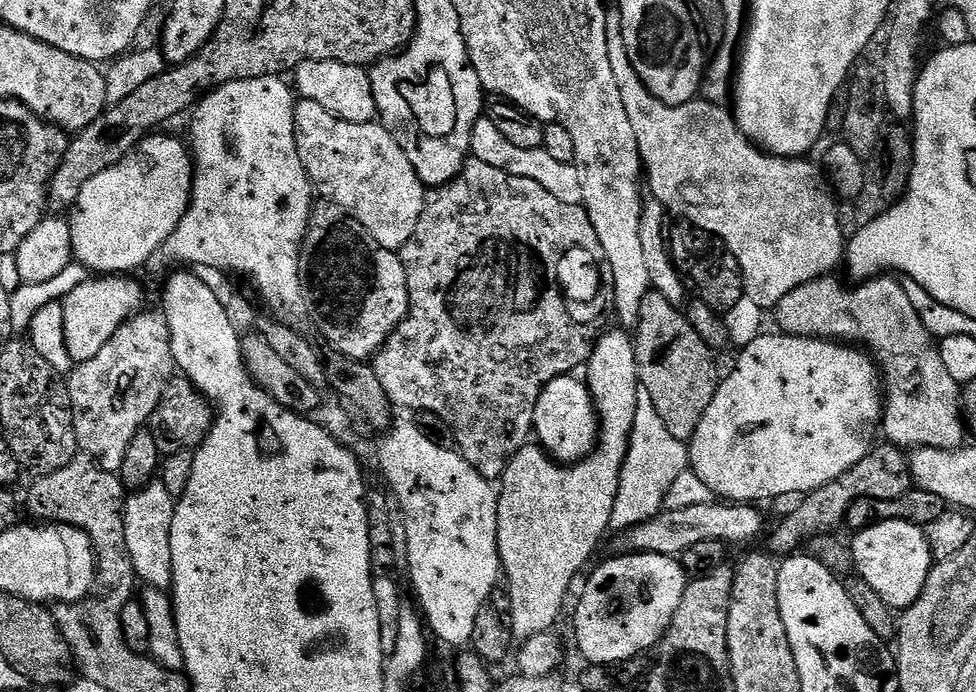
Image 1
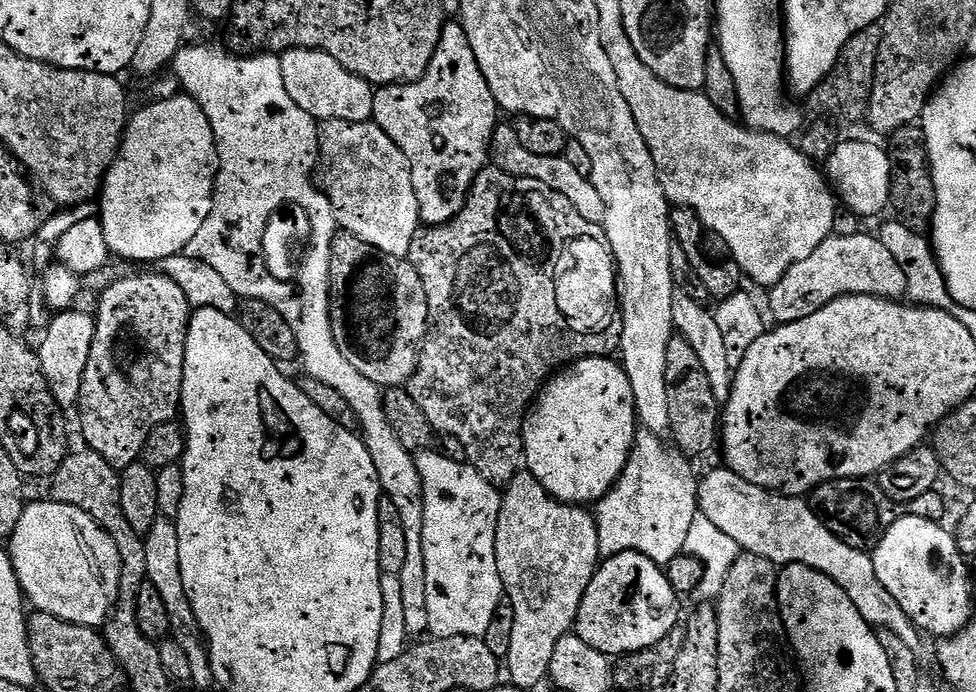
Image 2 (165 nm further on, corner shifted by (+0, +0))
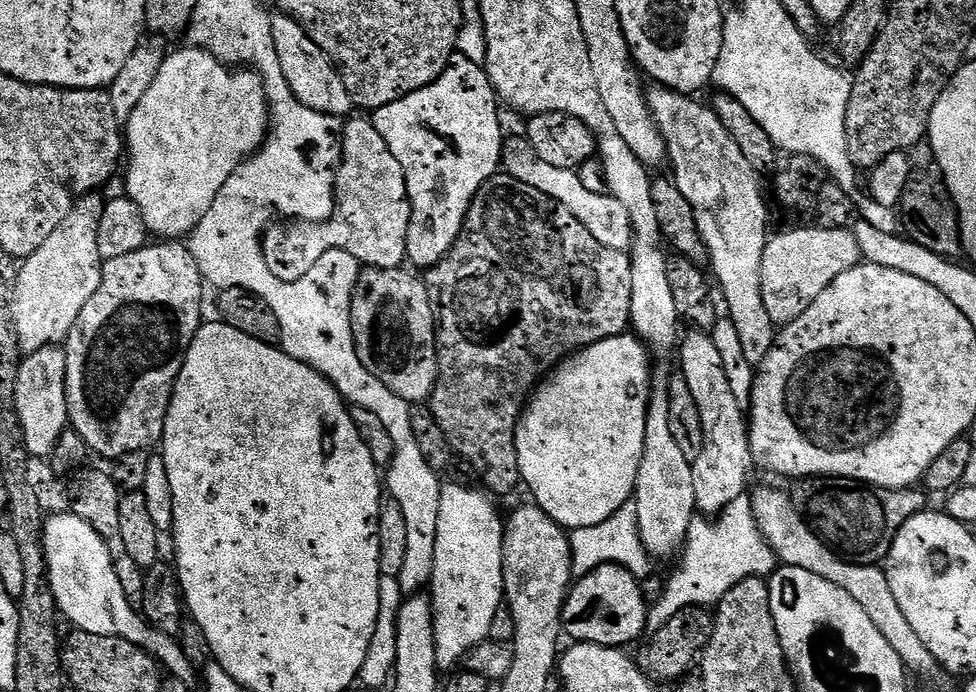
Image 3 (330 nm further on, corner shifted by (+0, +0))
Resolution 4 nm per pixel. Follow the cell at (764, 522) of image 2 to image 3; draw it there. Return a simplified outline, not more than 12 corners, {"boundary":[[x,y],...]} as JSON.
{"boundary":[[787,491],[750,499],[781,565],[846,590],[909,673],[941,666],[894,602],[879,567],[837,556]]}

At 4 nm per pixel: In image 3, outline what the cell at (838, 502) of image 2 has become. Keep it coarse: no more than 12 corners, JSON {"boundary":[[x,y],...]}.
{"boundary":[[806,476],[790,495],[808,529],[853,564],[883,565],[929,507],[916,486]]}

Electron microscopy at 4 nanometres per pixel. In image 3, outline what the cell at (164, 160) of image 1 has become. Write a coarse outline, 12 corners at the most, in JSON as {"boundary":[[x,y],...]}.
{"boundary":[[165,55],[126,121],[126,195],[187,237],[270,127],[259,72]]}

